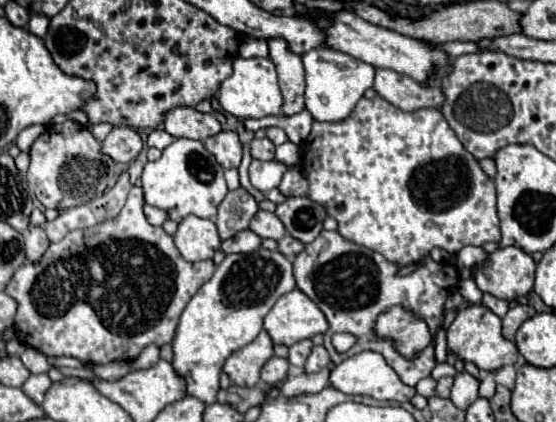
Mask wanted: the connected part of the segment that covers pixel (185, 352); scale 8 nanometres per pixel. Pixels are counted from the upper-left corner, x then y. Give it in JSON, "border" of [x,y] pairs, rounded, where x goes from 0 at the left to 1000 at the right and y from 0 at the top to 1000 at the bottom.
{"border":[[[468,585],[442,604],[414,600],[403,609],[381,661],[371,666],[335,723],[309,813],[309,860],[320,889],[335,903],[338,936],[367,950],[371,960],[388,955],[388,931],[396,922],[392,893],[403,855],[424,827],[460,803],[489,723],[529,680],[532,661],[525,647],[525,618],[504,595]]]}

